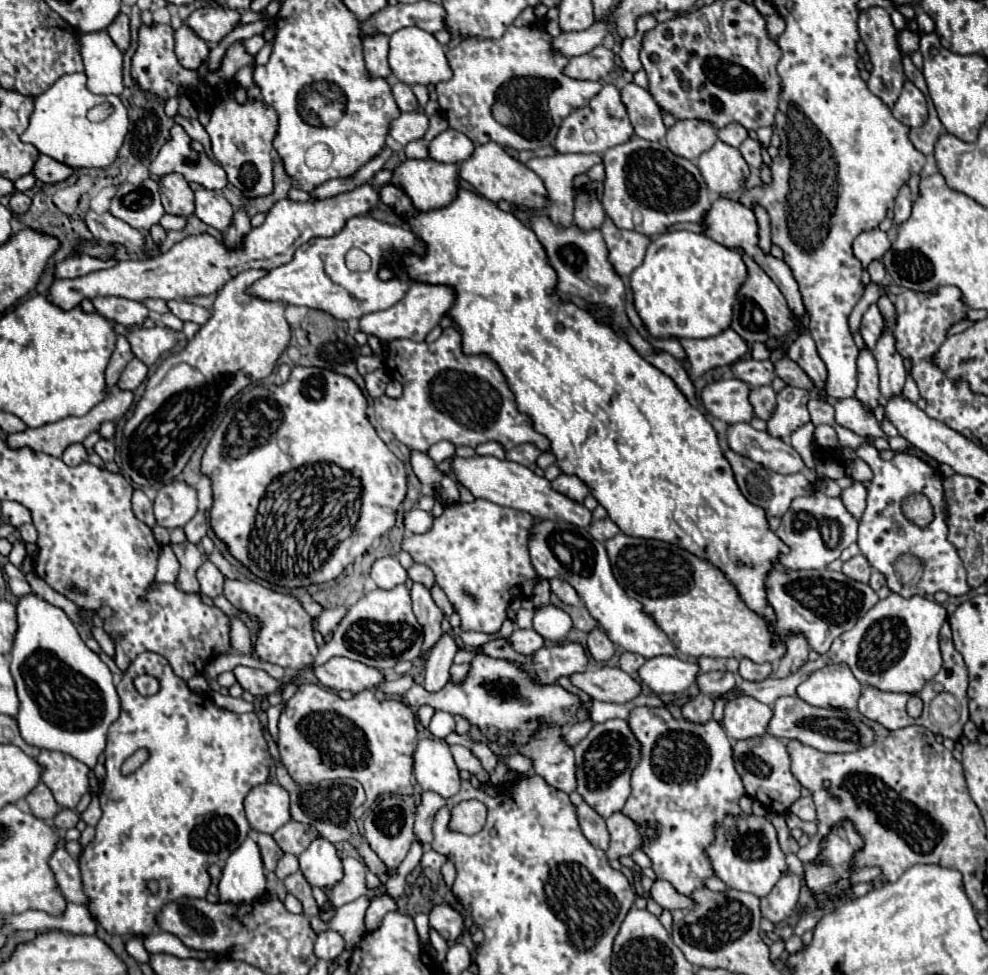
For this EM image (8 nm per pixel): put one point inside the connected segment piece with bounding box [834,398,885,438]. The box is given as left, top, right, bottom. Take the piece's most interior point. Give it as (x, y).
(849, 413)

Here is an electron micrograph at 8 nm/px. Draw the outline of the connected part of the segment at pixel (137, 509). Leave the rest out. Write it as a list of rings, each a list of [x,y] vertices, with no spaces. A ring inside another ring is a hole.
[[[134,490],[132,510],[134,510],[136,518],[142,520],[146,526],[150,526],[150,528],[156,526],[156,518],[154,518],[154,512],[152,512],[152,502],[148,500],[148,496],[142,490]]]

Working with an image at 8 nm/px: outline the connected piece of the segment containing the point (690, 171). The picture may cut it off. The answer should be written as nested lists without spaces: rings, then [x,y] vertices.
[[[630,138],[632,142],[624,142],[620,146],[614,146],[612,150],[604,152],[604,166],[606,166],[606,180],[604,180],[604,192],[602,192],[602,208],[606,216],[622,230],[636,230],[646,236],[658,236],[664,234],[670,226],[678,222],[702,222],[706,212],[710,210],[710,198],[704,184],[704,178],[700,170],[686,158],[674,156],[664,144],[660,142],[648,142],[642,138]]]

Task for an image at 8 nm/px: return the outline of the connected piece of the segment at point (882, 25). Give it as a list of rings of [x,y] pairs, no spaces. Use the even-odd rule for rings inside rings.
[[[872,6],[866,12],[860,12],[858,32],[860,32],[860,40],[868,48],[870,62],[874,66],[872,72],[870,72],[870,80],[868,80],[870,92],[874,96],[878,96],[888,108],[892,108],[894,102],[898,100],[900,92],[902,92],[902,84],[904,84],[906,76],[902,72],[902,54],[900,54],[898,44],[896,44],[896,28],[892,26],[890,14],[884,8],[880,8],[880,6]]]

